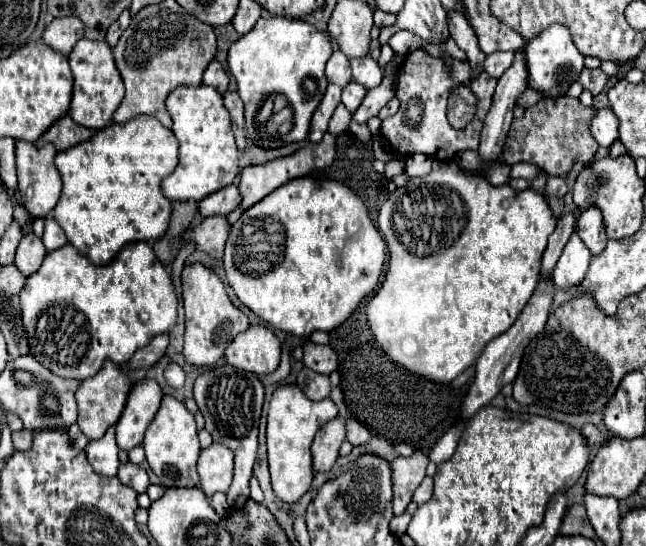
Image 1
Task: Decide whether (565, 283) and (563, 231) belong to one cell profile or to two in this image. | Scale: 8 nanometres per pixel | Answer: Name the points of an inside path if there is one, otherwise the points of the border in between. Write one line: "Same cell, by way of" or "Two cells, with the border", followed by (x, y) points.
Two cells, with the border (551, 279), (555, 265), (565, 245), (568, 243), (569, 237), (573, 234), (574, 228), (576, 228)

